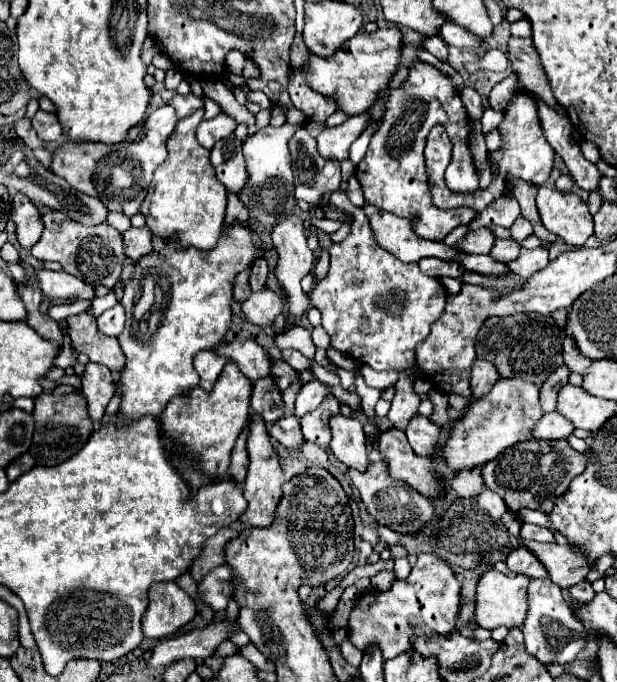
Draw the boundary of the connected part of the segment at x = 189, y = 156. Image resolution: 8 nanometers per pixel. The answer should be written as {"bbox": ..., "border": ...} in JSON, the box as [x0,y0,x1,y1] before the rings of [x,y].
{"bbox":[139,109,227,251],"border":[[[197,109],[193,115],[179,119],[175,131],[167,139],[167,159],[155,169],[153,181],[147,189],[147,197],[143,199],[139,213],[145,215],[147,227],[153,235],[171,241],[177,237],[179,249],[195,247],[203,251],[215,249],[225,219],[227,205],[227,189],[219,185],[215,177],[215,169],[209,163],[209,149],[199,145],[195,137],[197,125],[203,121],[203,109]]]}

